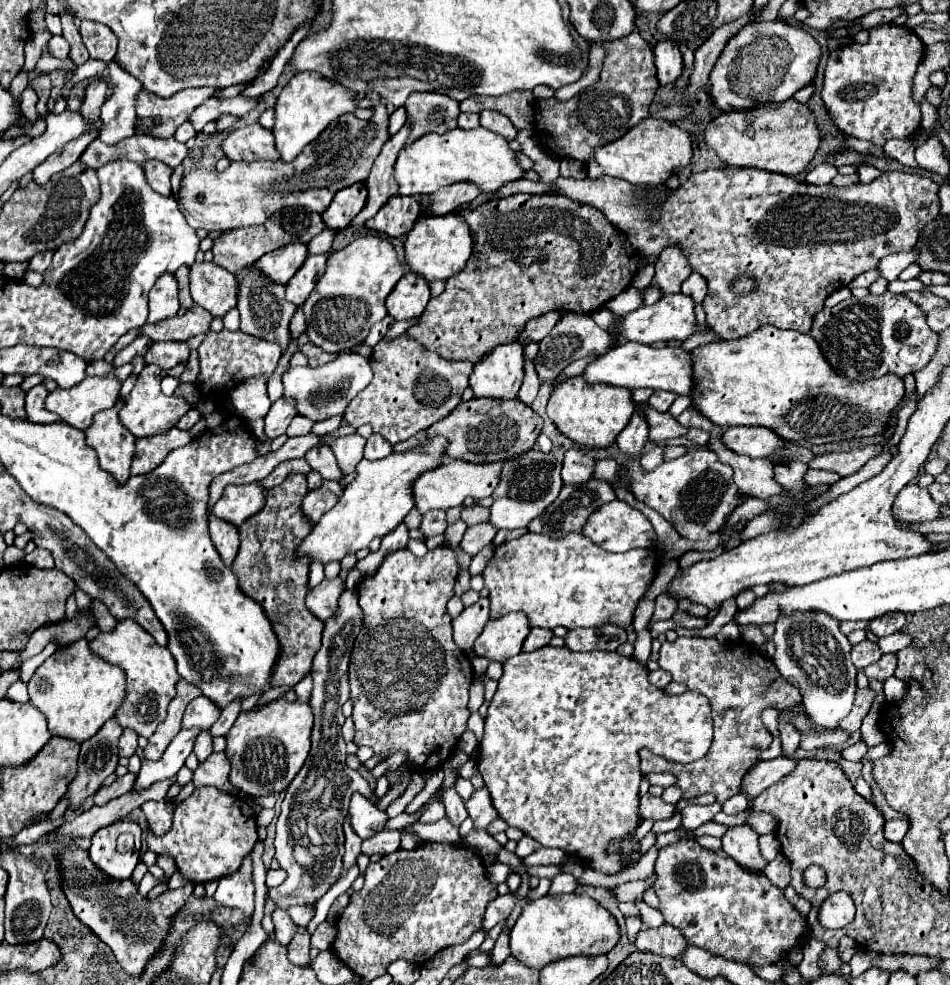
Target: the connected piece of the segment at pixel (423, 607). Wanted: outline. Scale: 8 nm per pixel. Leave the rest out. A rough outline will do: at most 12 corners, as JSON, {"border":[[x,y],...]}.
{"border":[[448,545],[358,583],[356,745],[440,767],[466,731],[471,663]]}

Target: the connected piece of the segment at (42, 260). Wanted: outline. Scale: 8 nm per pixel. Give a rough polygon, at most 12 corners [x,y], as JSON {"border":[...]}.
{"border":[[38,253],[30,259],[28,269],[44,273],[50,267],[52,253]]}

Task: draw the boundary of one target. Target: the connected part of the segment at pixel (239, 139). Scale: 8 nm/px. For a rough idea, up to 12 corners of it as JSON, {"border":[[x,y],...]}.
{"border":[[260,123],[224,137],[230,161],[278,159],[272,131]]}

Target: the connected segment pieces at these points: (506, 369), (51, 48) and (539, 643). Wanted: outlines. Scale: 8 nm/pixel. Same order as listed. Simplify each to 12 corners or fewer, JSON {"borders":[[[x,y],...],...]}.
{"borders":[[[520,343],[498,345],[470,373],[476,397],[514,399]],[[62,35],[48,41],[52,57],[66,59],[70,45]],[[530,629],[522,651],[534,651],[548,645],[550,629]]]}

